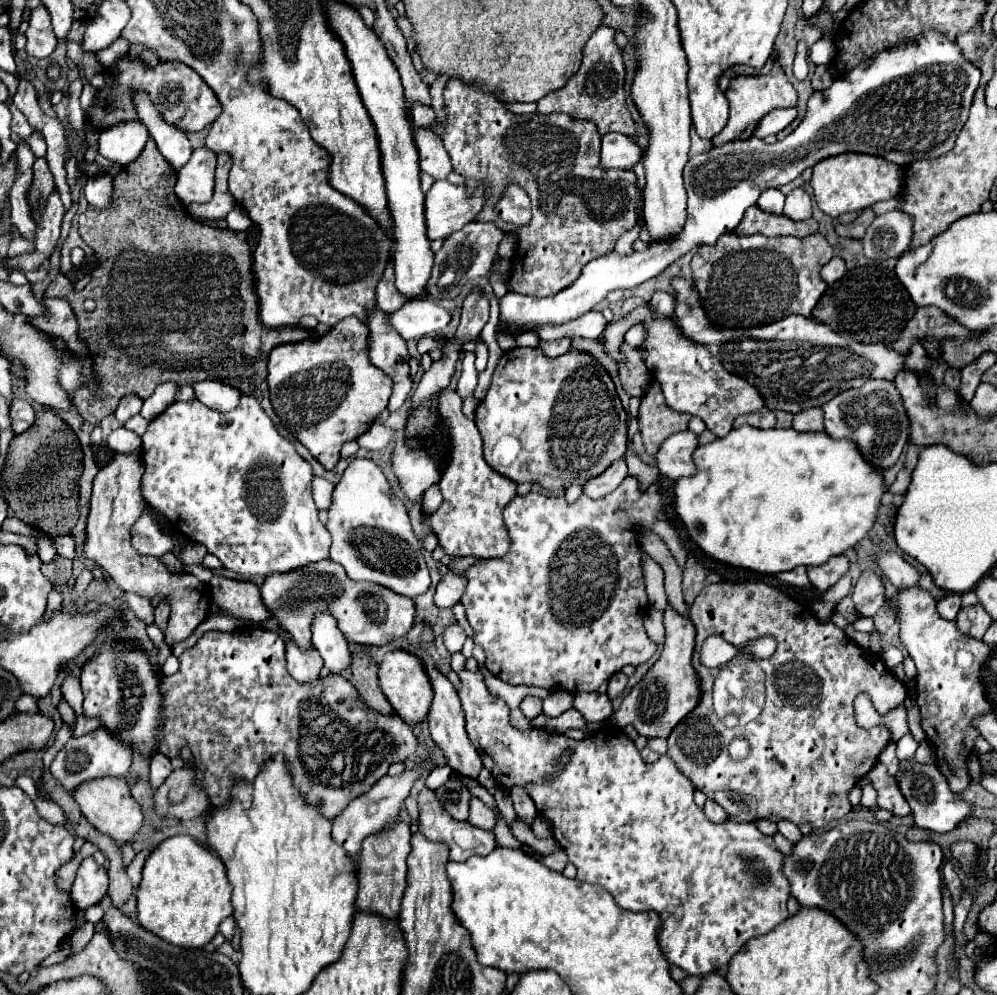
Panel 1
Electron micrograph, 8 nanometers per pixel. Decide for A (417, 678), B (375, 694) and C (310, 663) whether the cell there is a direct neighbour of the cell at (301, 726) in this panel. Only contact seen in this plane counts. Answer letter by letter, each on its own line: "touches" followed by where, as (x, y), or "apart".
A: touches (402, 719)
B: touches (362, 698)
C: touches (288, 671)

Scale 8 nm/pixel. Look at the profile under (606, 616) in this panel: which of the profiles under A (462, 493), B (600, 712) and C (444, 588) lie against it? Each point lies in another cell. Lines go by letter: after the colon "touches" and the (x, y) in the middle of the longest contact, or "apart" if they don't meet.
A: touches (506, 532)
B: touches (585, 691)
C: touches (464, 587)

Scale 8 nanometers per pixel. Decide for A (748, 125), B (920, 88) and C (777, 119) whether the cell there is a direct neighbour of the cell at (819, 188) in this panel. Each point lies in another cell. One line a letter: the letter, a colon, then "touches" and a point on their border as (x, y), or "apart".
A: apart
B: touches (860, 152)
C: apart

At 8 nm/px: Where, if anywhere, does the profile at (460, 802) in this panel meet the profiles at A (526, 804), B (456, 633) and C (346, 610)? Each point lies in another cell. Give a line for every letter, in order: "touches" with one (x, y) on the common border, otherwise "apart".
A: apart
B: apart
C: apart

